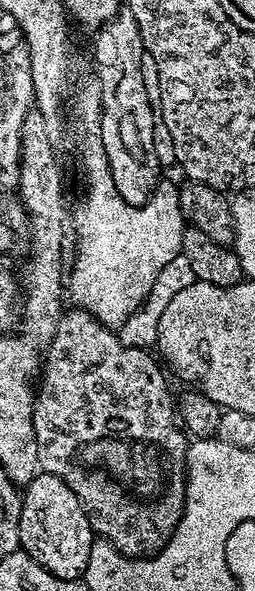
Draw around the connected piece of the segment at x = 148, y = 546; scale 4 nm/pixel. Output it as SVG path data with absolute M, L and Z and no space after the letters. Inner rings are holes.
M75 308L65 309L47 339L46 349L42 354L42 377L39 379L38 389L32 399L30 438L31 441L36 441L36 462L40 465L39 469L45 474L53 474L64 481L81 502L81 507L92 526L93 535L109 542L118 553L124 554L128 558L143 558L155 554L168 541L169 535L172 534L184 511L186 435L178 425L178 414L174 409L174 394L172 398L171 392L168 391L168 382L164 379L165 371L162 369L161 363L155 357L152 359L150 354L147 349L127 347L122 344L116 332L104 326L86 311Z

